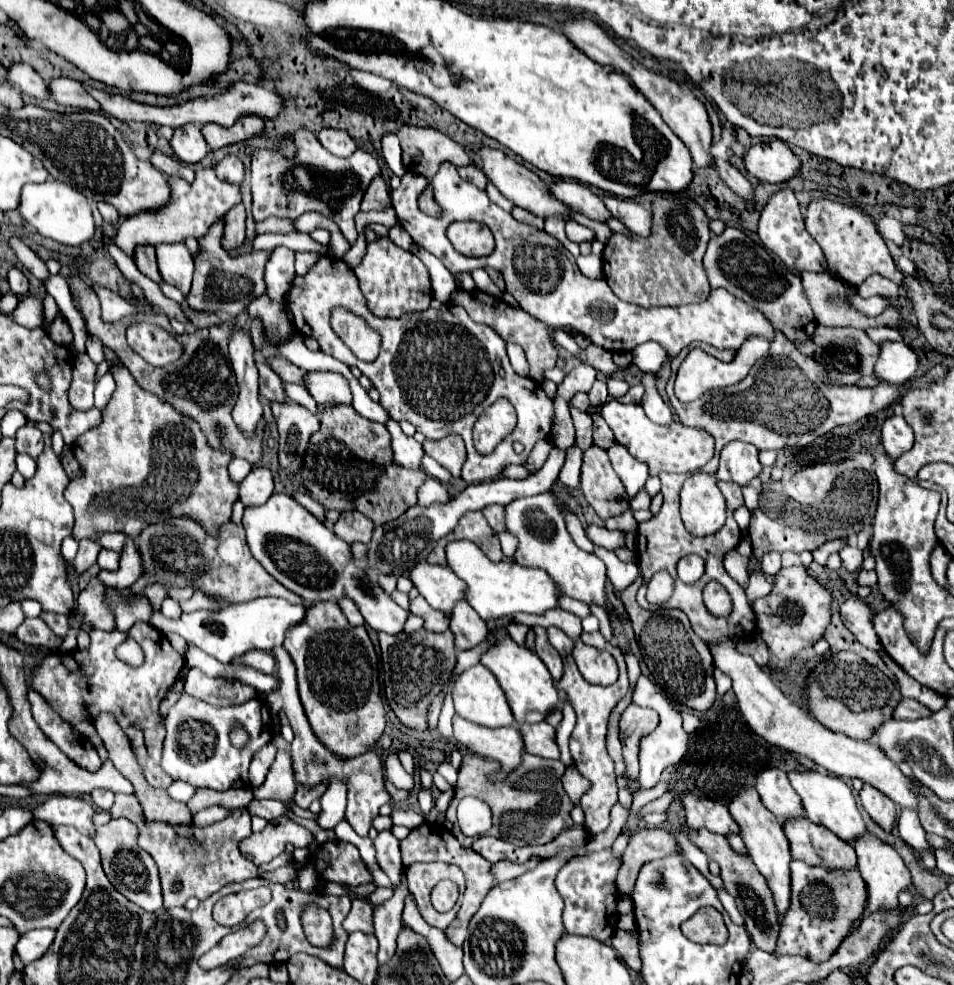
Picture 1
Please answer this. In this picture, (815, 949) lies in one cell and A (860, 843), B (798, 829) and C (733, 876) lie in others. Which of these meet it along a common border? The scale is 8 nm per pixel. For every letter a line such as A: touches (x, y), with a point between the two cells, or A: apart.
A: touches (866, 889)
B: touches (821, 866)
C: touches (778, 936)

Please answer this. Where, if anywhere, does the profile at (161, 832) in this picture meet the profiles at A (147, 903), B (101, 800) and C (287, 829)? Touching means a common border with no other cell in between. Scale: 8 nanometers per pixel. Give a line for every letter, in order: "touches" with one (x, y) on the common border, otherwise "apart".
A: touches (145, 851)
B: touches (113, 801)
C: touches (240, 841)

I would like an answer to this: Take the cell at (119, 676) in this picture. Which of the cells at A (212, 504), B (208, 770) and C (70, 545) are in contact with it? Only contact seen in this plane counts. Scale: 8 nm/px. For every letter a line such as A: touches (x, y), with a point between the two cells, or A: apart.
A: apart
B: touches (161, 752)
C: apart

